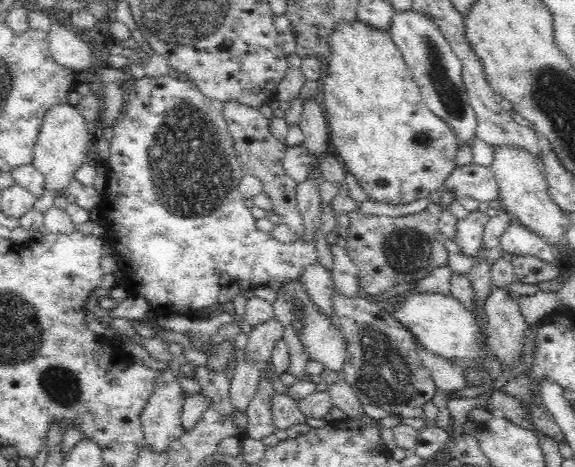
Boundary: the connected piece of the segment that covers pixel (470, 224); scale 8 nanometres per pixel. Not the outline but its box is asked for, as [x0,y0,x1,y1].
[455,208,489,257]

